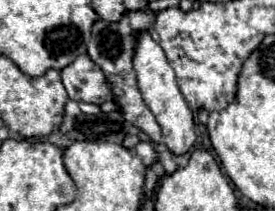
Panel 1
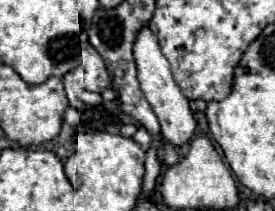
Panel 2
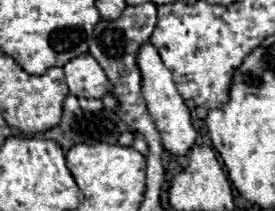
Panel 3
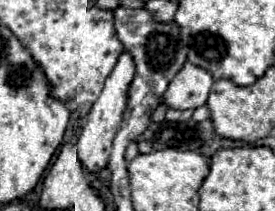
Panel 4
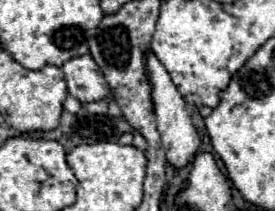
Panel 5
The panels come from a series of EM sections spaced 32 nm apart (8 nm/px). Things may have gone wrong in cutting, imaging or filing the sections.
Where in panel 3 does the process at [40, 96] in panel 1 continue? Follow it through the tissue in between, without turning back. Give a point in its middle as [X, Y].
[30, 103]

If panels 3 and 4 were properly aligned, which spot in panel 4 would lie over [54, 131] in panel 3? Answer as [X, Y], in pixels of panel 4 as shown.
[220, 141]

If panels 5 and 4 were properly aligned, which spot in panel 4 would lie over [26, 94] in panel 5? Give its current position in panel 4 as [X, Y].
[249, 108]

